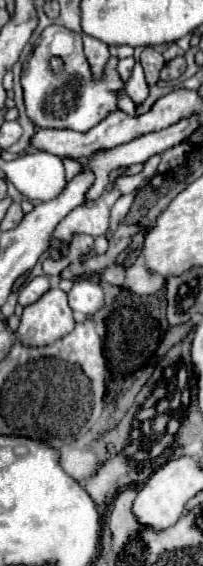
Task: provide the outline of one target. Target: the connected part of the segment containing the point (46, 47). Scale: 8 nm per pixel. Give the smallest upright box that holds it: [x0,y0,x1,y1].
[22,24,122,132]

